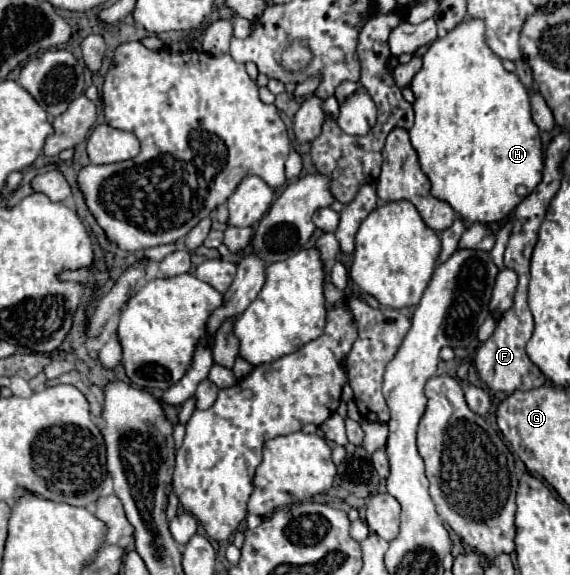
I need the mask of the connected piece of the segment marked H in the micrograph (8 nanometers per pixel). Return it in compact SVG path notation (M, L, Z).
M479 18L461 20L445 36L429 44L423 66L411 82L415 94L415 124L409 130L411 146L419 156L421 170L431 180L431 194L445 200L467 224L501 222L521 202L515 188L523 184L533 190L543 174L543 150L539 128L531 120L529 94L513 72L507 72L485 42L485 22Z

